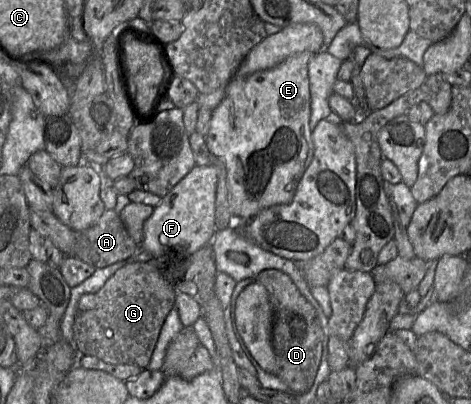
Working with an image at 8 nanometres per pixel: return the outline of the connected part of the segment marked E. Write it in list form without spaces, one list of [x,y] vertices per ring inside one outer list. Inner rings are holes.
[[[304,51],[288,57],[273,68],[248,76],[234,76],[226,85],[223,100],[212,111],[205,141],[210,153],[225,162],[229,204],[234,216],[232,227],[240,226],[268,207],[291,203],[298,183],[313,159],[308,76],[308,63],[313,55]]]

